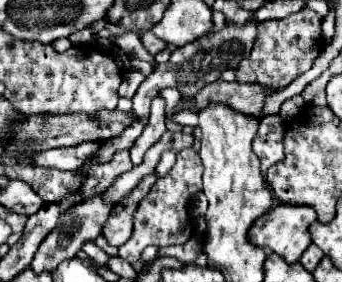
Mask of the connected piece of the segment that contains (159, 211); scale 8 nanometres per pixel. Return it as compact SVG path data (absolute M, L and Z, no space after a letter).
M184 148L180 154L178 154L178 160L176 164L172 166L172 170L164 176L164 178L158 178L158 182L152 186L152 190L148 192L148 196L138 204L138 210L134 214L134 232L130 236L130 240L118 248L118 256L130 264L138 262L140 260L140 254L146 246L174 246L174 244L184 244L190 236L192 236L192 220L190 220L190 214L188 214L188 204L192 200L194 194L198 194L202 190L202 162L200 162L200 156L194 152L194 148Z

